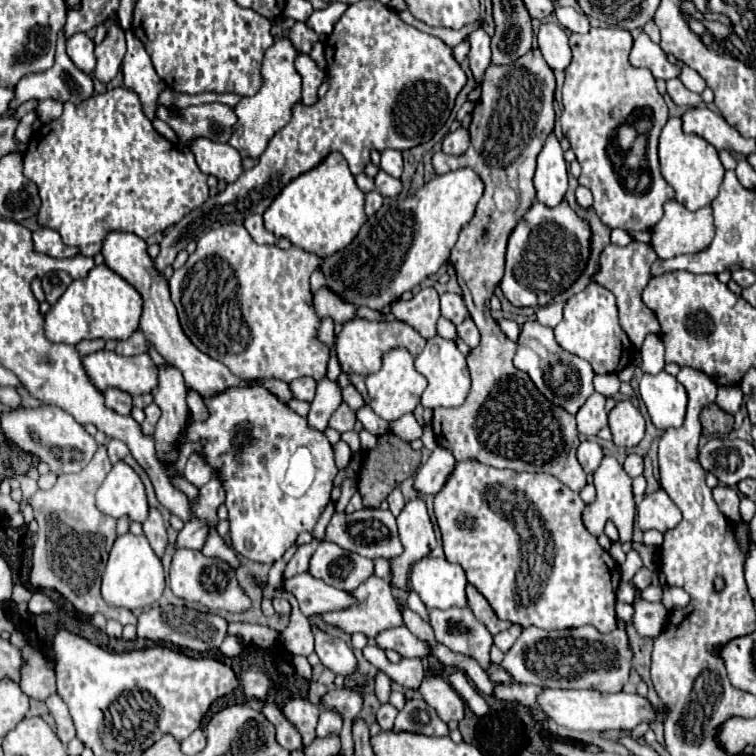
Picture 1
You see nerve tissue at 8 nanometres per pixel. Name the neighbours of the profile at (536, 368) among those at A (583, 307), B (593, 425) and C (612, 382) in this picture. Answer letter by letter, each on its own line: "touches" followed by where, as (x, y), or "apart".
A: touches (573, 353)
B: touches (584, 402)
C: touches (593, 383)

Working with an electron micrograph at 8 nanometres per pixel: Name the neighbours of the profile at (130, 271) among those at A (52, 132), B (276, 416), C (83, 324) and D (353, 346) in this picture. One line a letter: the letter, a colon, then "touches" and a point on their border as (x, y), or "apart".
A: touches (122, 231)
B: touches (225, 389)
C: touches (132, 287)
D: apart

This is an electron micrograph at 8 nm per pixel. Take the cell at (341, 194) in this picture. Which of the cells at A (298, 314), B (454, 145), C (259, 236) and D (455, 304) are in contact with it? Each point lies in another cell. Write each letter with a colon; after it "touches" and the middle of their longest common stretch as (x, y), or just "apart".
A: touches (308, 251)
B: apart
C: touches (266, 228)
D: apart

